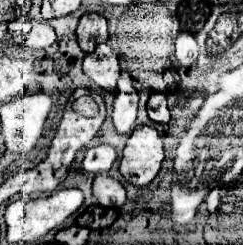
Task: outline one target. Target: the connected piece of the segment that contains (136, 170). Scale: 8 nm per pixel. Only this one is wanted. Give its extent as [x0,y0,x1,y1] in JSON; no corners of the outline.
[119,126,163,186]

